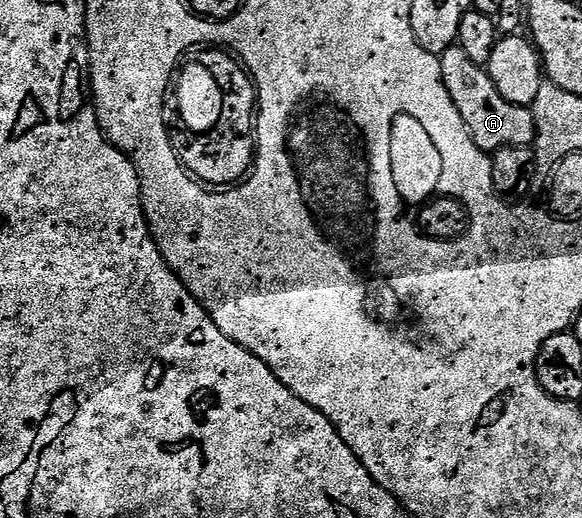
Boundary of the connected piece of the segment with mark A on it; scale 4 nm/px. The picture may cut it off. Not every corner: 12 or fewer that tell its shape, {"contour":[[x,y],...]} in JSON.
{"contour":[[458,44],[442,53],[445,88],[479,149],[530,147],[528,105],[502,98]]}

